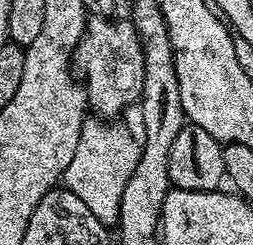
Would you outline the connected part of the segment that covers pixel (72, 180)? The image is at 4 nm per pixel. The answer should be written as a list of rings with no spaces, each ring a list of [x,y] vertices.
[[[86,117],[79,145],[75,147],[75,156],[71,164],[67,164],[63,175],[64,189],[79,196],[91,208],[92,215],[108,228],[118,225],[123,188],[127,188],[127,180],[131,180],[131,172],[135,172],[135,164],[139,164],[141,142],[134,131],[133,134],[127,127],[120,126],[117,120]]]

